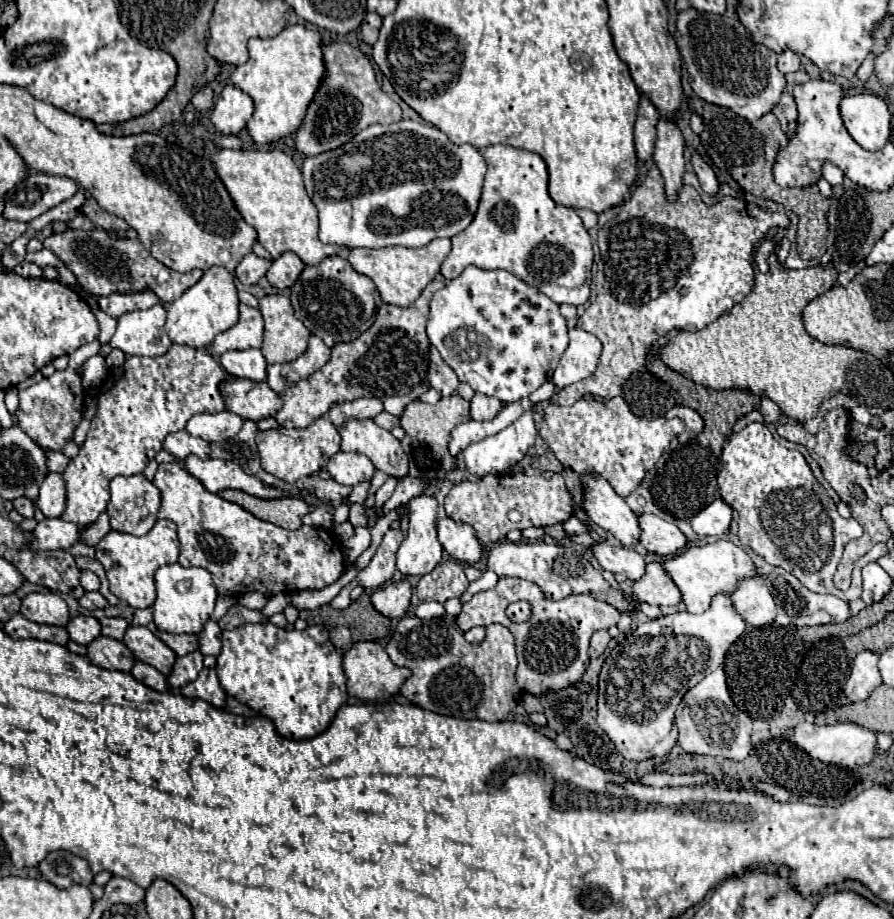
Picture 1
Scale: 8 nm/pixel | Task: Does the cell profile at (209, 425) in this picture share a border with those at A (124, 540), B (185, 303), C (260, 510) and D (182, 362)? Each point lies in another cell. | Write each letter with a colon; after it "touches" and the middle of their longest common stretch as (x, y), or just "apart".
A: apart
B: apart
C: apart
D: touches (203, 412)

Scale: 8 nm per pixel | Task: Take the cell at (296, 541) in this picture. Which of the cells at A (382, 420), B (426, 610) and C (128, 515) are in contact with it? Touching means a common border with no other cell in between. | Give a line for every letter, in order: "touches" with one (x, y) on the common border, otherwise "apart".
A: apart
B: apart
C: touches (160, 497)

